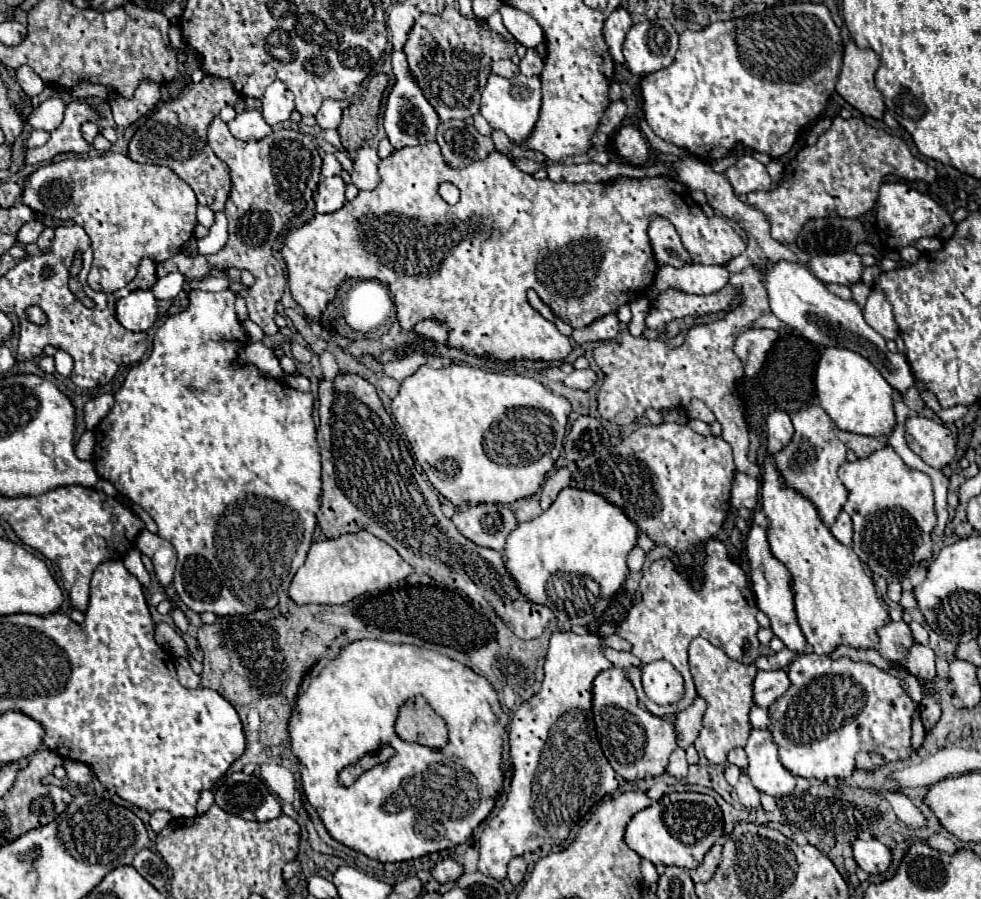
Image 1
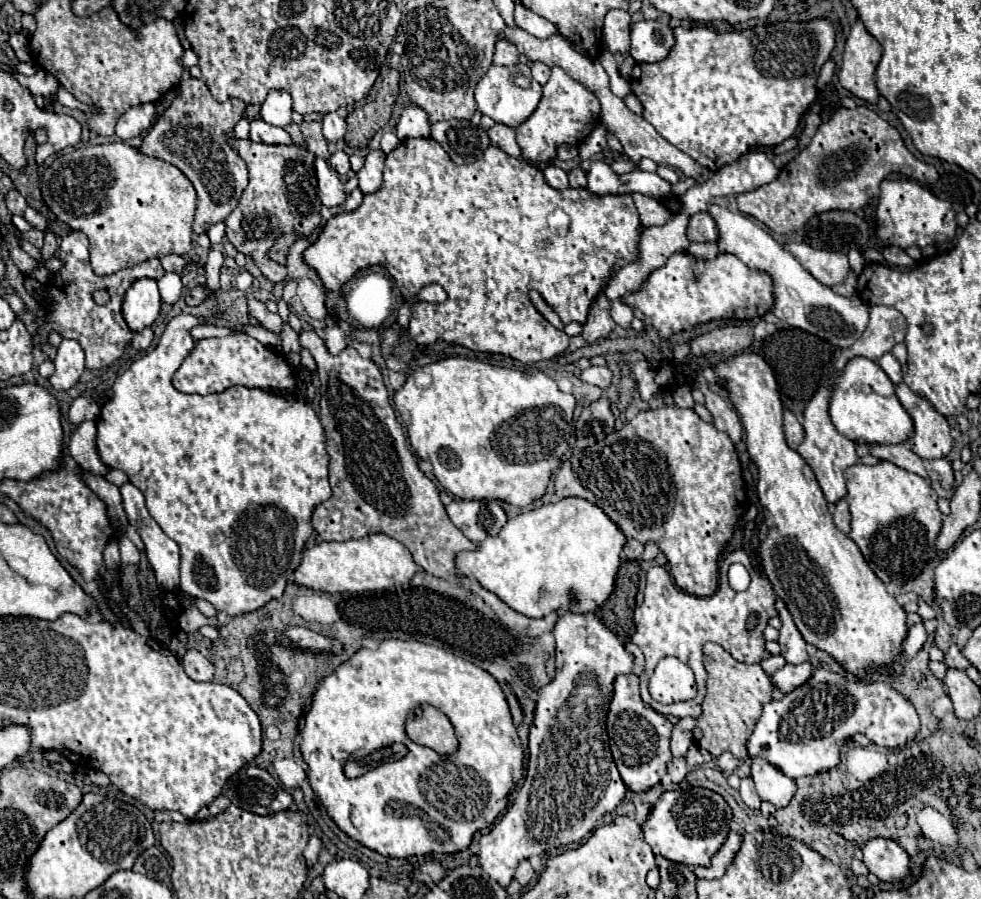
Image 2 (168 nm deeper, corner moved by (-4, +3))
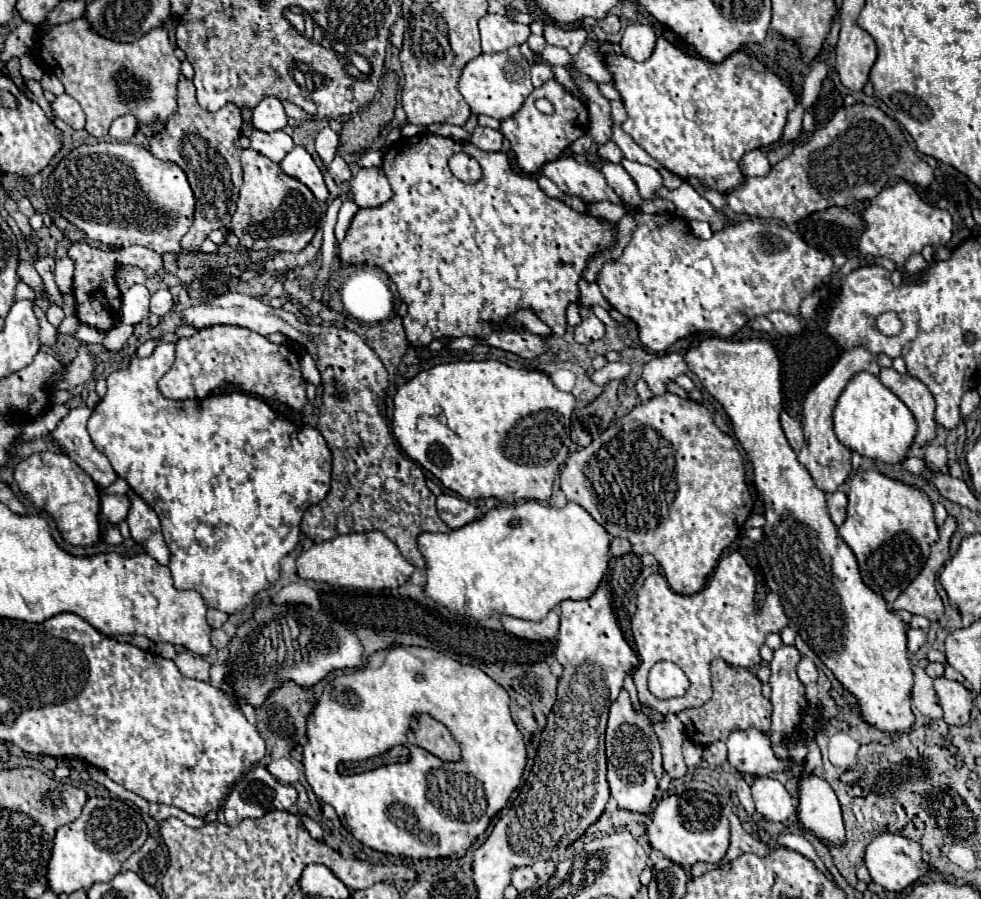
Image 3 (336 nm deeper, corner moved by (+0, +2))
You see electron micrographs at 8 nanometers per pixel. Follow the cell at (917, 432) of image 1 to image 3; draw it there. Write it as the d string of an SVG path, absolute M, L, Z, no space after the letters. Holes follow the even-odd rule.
M882 369L880 381L912 411L918 423L916 445L928 445L936 437L936 415L934 415L934 397L924 383L910 375L900 375L894 369Z

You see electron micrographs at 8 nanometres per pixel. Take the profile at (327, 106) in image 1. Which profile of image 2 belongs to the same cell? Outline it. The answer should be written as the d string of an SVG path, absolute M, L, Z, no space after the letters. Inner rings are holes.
M328 112L322 120L322 132L328 142L338 142L346 134L346 122L336 112Z

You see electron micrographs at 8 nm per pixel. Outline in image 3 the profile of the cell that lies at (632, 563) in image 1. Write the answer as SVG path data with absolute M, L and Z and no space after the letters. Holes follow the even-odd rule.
M614 537L610 543L610 553L612 553L612 557L622 557L622 555L630 553L630 541Z

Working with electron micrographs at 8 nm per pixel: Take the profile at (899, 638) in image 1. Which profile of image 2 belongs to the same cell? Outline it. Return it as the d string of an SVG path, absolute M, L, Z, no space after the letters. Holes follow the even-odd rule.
M914 624L914 626L910 626L908 636L906 636L904 644L902 644L902 654L908 656L908 658L916 656L916 652L922 650L926 638L928 638L928 634L926 634L926 630L924 630L924 624Z

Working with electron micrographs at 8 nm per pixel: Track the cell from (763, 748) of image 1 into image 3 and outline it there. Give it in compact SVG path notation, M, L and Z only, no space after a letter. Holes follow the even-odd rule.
M754 777L752 797L756 803L756 811L762 813L770 821L788 821L796 807L790 801L786 787L772 777Z

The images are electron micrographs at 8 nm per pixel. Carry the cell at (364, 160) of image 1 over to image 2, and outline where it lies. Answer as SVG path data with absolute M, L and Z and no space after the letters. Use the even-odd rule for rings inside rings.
M374 150L366 156L364 168L358 172L358 188L364 194L374 194L382 186L382 168L384 168L384 152Z

